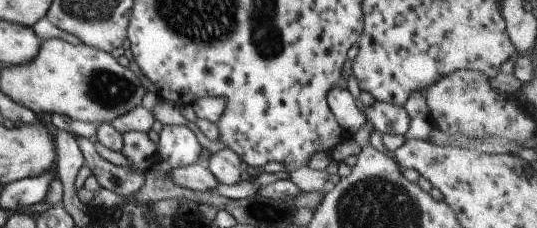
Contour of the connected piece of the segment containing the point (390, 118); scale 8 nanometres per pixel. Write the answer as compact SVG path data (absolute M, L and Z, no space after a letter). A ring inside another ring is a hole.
M374 100L372 105L364 106L361 112L365 120L370 121L382 135L389 133L404 136L409 126L409 115L403 106Z

